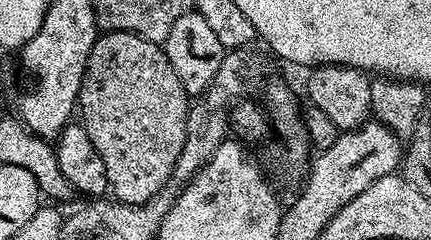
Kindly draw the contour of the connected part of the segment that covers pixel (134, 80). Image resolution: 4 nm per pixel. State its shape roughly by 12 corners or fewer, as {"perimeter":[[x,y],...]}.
{"perimeter":[[95,39],[77,108],[109,192],[171,184],[191,98],[159,42]]}

